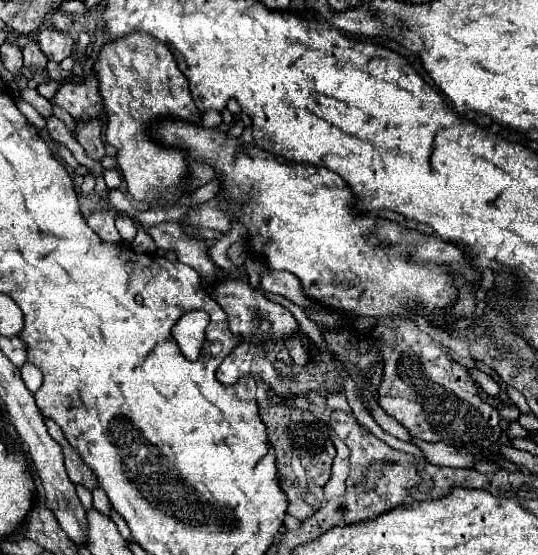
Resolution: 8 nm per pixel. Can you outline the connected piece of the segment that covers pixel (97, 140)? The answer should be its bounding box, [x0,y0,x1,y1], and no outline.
[76,122,106,162]

